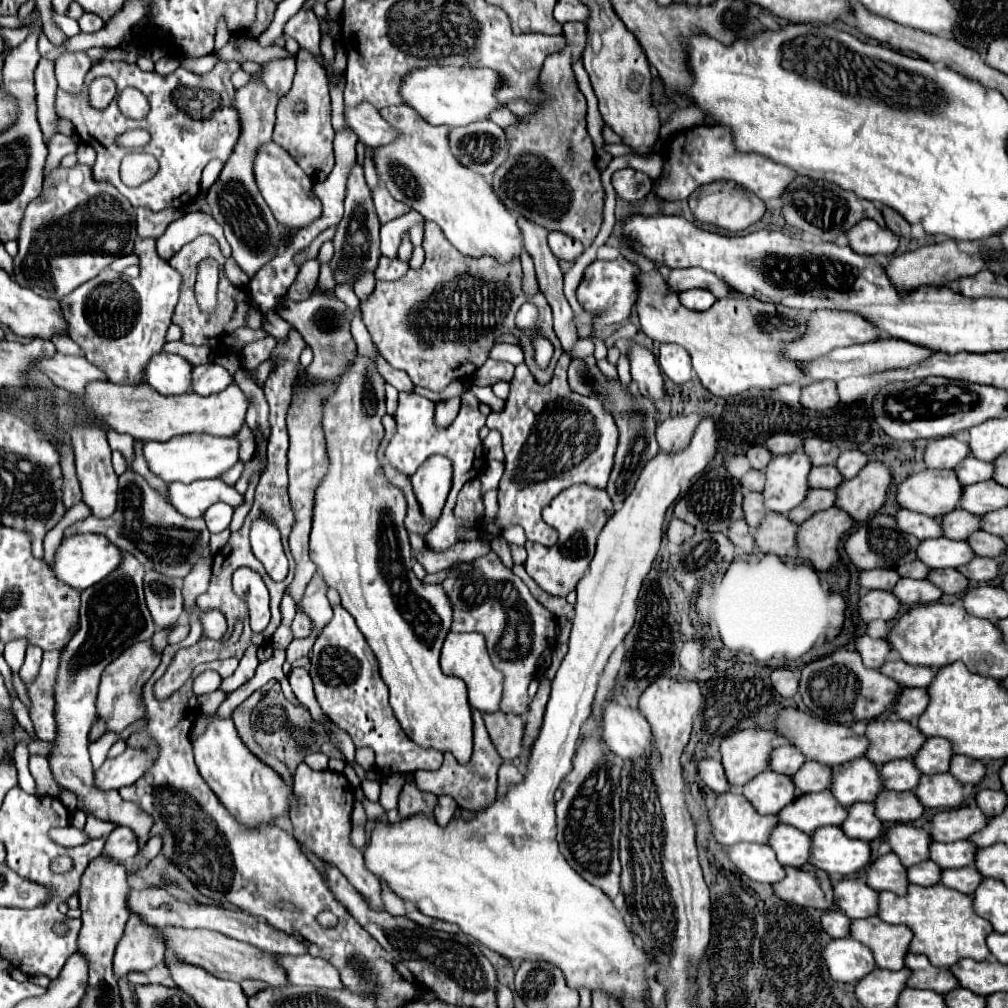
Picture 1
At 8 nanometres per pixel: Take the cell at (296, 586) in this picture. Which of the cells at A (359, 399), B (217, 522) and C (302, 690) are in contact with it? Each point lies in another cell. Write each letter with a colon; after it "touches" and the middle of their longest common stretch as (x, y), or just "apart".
A: touches (319, 483)
B: apart
C: apart

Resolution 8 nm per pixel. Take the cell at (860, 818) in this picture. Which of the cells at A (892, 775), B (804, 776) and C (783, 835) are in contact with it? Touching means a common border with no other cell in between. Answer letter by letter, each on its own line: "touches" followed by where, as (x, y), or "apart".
A: apart
B: apart
C: apart

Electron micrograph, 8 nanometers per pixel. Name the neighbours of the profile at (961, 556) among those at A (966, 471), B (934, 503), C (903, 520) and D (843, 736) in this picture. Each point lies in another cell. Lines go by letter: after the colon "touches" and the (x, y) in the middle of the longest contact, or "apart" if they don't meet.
A: apart
B: apart
C: touches (930, 538)
D: apart

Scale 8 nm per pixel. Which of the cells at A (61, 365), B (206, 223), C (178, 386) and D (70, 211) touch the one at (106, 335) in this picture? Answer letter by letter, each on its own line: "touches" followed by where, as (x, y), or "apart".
A: touches (96, 366)
B: touches (158, 254)
C: touches (148, 362)
D: touches (79, 285)

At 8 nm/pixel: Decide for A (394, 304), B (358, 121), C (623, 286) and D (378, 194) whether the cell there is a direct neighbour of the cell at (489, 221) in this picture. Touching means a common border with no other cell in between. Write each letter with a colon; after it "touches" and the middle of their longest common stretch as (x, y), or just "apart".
A: touches (464, 254)
B: touches (391, 126)
C: apart
D: touches (393, 197)

